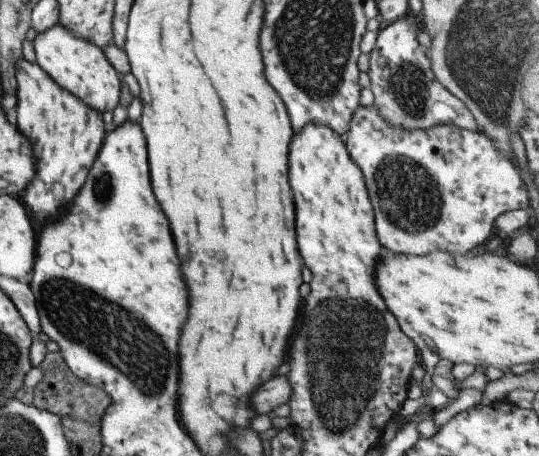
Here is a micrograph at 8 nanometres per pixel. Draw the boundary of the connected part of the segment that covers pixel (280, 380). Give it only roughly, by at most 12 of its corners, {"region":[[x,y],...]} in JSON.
{"region":[[286,378],[266,380],[250,394],[254,414],[284,404],[290,388]]}

